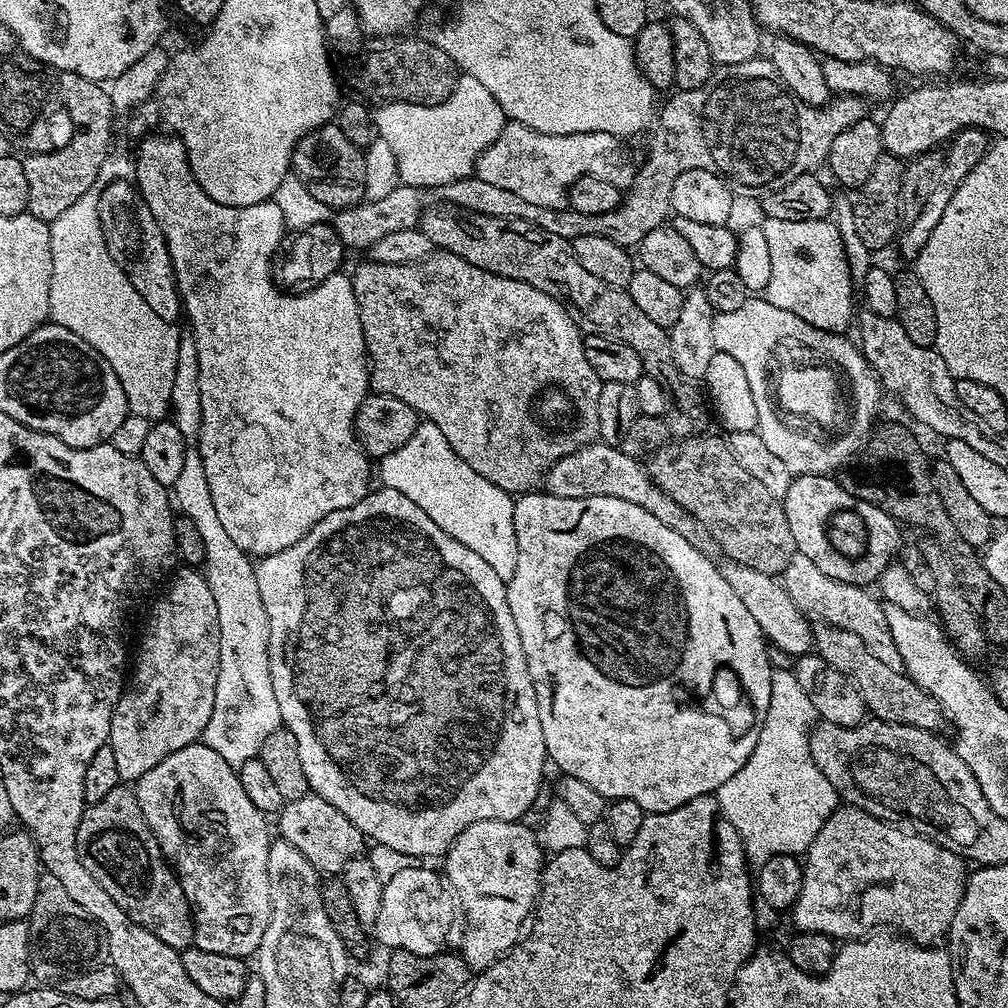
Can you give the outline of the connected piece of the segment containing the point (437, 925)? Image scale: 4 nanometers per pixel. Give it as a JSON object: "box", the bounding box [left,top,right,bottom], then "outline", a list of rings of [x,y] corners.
{"box":[374,868,452,956],"outline":[[[400,868],[392,877],[387,877],[382,894],[382,910],[378,910],[374,925],[374,933],[385,944],[385,949],[423,956],[439,956],[445,951],[444,943],[447,942],[448,931],[452,928],[452,900],[448,897],[449,889],[441,873],[436,872],[431,872],[428,868]]]}

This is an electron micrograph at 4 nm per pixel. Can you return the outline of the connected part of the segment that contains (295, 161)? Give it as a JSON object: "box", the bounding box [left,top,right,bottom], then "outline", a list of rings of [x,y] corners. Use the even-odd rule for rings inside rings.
{"box":[291,122,365,210],"outline":[[[329,122],[323,128],[307,132],[292,151],[291,171],[305,184],[310,194],[331,210],[349,208],[351,204],[359,204],[365,199],[364,152],[346,138],[339,123]]]}

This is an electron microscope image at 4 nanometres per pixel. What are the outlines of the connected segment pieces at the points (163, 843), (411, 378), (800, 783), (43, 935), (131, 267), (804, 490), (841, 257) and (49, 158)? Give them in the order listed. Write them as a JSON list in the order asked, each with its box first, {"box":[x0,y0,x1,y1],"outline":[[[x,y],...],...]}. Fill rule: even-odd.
[{"box":[134,742,270,958],"outline":[[[197,742],[170,754],[162,762],[158,762],[158,766],[154,766],[154,770],[146,770],[146,774],[142,774],[142,778],[135,781],[134,791],[138,798],[138,806],[148,823],[148,828],[158,842],[160,855],[168,861],[172,871],[175,872],[176,881],[182,886],[182,894],[186,898],[189,910],[192,911],[193,945],[213,954],[232,955],[241,958],[251,957],[260,948],[262,934],[266,934],[266,926],[268,925],[268,919],[270,919],[270,886],[266,878],[266,858],[268,857],[270,836],[264,833],[264,824],[260,821],[263,820],[262,814],[252,805],[250,798],[246,798],[246,794],[242,794],[242,786],[238,782],[235,771],[230,770],[226,761],[218,758],[214,754],[214,750],[210,750],[208,744]],[[228,868],[248,869],[245,872],[228,872]]]},{"box":[351,251,602,494],"outline":[[[433,251],[432,255],[422,261],[408,265],[382,265],[365,259],[356,272],[351,273],[354,286],[354,298],[358,302],[358,314],[362,322],[362,334],[368,347],[370,361],[370,384],[376,392],[390,394],[390,398],[399,398],[406,402],[425,421],[434,423],[442,434],[446,434],[446,442],[482,478],[494,482],[502,490],[513,494],[523,494],[539,489],[544,482],[548,468],[558,462],[566,454],[578,450],[582,446],[593,443],[599,437],[598,430],[598,394],[602,381],[594,374],[594,366],[586,362],[584,353],[584,336],[574,318],[566,314],[566,310],[550,294],[542,294],[542,290],[534,290],[534,286],[526,286],[526,282],[518,282],[514,278],[499,276],[493,272],[482,270],[466,258],[458,258],[458,254]]]},{"box":[716,669,840,868],"outline":[[[773,669],[770,686],[770,705],[766,718],[760,724],[758,742],[737,774],[728,778],[716,791],[716,803],[721,815],[731,822],[743,842],[744,857],[754,868],[764,865],[770,856],[800,856],[807,853],[817,837],[818,830],[830,814],[839,807],[840,799],[834,786],[818,770],[809,750],[811,729],[818,717],[810,698],[803,693],[795,673],[791,669]]]},{"box":[27,871,102,986],"outline":[[[41,871],[38,878],[38,894],[34,897],[32,913],[27,918],[29,940],[28,958],[31,979],[44,986],[52,986],[57,981],[87,969],[102,952],[102,936],[92,919],[66,894],[58,878]]]},{"box":[98,178,182,322],"outline":[[[116,178],[98,196],[98,223],[102,226],[104,241],[112,261],[126,274],[126,278],[140,291],[146,306],[169,322],[179,321],[182,316],[182,297],[176,288],[176,275],[168,253],[168,243],[154,218],[150,206],[135,185],[127,179]]]},{"box":[782,474,901,586],"outline":[[[828,474],[796,476],[782,498],[796,551],[806,554],[822,574],[838,582],[872,586],[888,564],[897,559],[901,525],[887,507],[862,502]]]},{"box":[762,219,854,333],"outline":[[[765,219],[762,227],[766,234],[766,243],[770,245],[770,282],[766,289],[766,299],[774,306],[780,307],[782,310],[790,310],[790,314],[798,314],[798,318],[802,318],[806,322],[810,322],[810,326],[818,326],[827,332],[847,333],[849,330],[848,323],[853,323],[854,312],[852,316],[852,272],[848,269],[848,256],[844,253],[844,240],[840,237],[840,232],[831,224],[831,219],[810,221],[783,221],[781,219]]]},{"box":[23,72,114,222],"outline":[[[60,72],[60,89],[58,95],[63,111],[70,114],[76,133],[72,135],[72,141],[62,150],[53,152],[37,152],[23,157],[24,169],[26,170],[26,182],[30,182],[30,202],[28,203],[27,215],[38,218],[45,222],[51,222],[58,218],[58,214],[66,214],[78,198],[89,195],[93,191],[96,179],[100,176],[100,171],[104,168],[104,159],[108,156],[108,147],[112,144],[112,106],[114,110],[114,100],[108,97],[108,92],[103,83],[82,78],[82,74],[73,72]]]}]

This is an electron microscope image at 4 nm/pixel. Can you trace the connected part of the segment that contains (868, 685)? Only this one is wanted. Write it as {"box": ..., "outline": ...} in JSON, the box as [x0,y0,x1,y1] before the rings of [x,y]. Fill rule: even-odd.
{"box":[812,623,946,733],"outline":[[[817,623],[812,629],[812,642],[815,655],[820,656],[834,670],[842,670],[854,686],[858,686],[858,694],[862,694],[865,709],[875,719],[894,722],[902,726],[918,726],[927,732],[939,733],[940,727],[946,724],[946,713],[939,702],[919,688],[911,677],[901,669],[886,666],[882,658],[874,658],[866,646],[862,646],[862,638],[858,634],[850,634],[850,630],[834,628],[831,624]]]}

